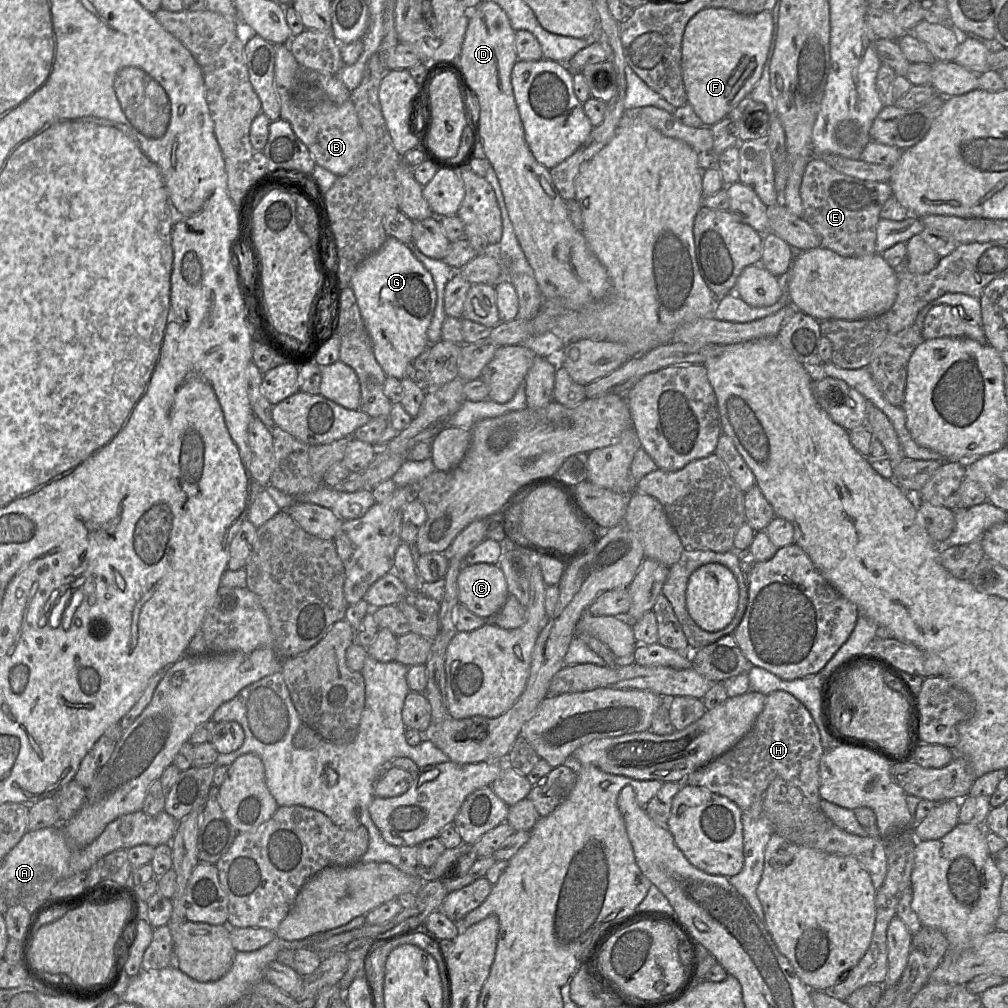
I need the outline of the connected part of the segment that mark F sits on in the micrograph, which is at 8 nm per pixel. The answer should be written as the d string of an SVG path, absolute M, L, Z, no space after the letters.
M709 7L704 8L697 12L687 23L682 39L682 56L681 56L681 70L682 70L682 79L684 87L687 93L688 102L694 109L695 113L703 122L703 126L709 126L716 124L724 117L727 117L728 113L735 107L737 104L745 98L754 86L759 81L764 63L767 58L769 51L769 46L772 38L773 31L773 16L772 11L762 11L755 14L741 14L736 11L727 9L727 8L715 8Z

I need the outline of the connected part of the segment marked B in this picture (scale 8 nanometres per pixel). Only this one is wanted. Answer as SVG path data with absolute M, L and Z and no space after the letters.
M274 44L274 45L275 45L275 86L276 86L278 95L279 95L281 119L286 120L290 123L294 133L307 146L316 165L319 165L319 166L325 168L326 170L332 172L336 176L345 175L346 173L348 173L350 171L350 169L353 166L357 165L360 162L360 155L362 153L364 153L364 151L366 150L366 147L367 147L367 137L366 137L364 130L362 129L362 127L360 125L353 102L350 99L347 99L342 104L336 104L336 103L332 102L318 81L304 81L303 80L303 77L301 76L301 70L304 70L304 69L297 62L296 58L290 51L288 44Z

